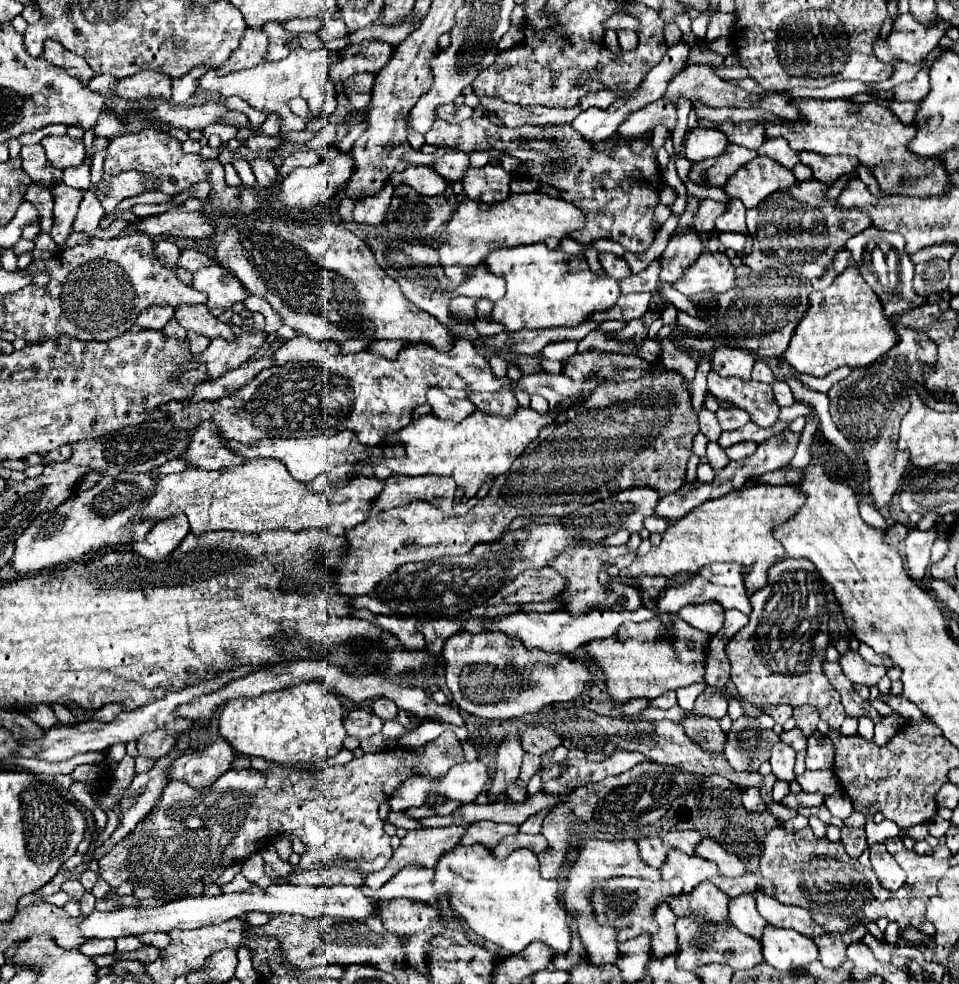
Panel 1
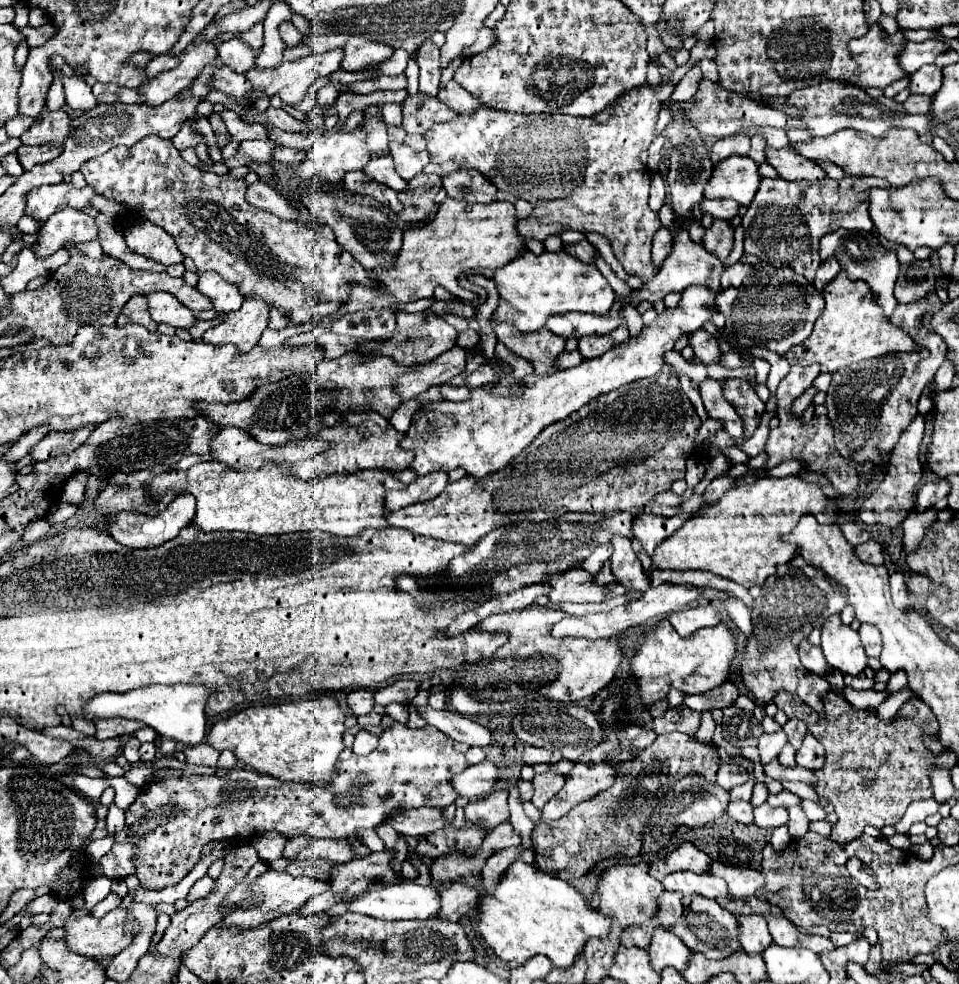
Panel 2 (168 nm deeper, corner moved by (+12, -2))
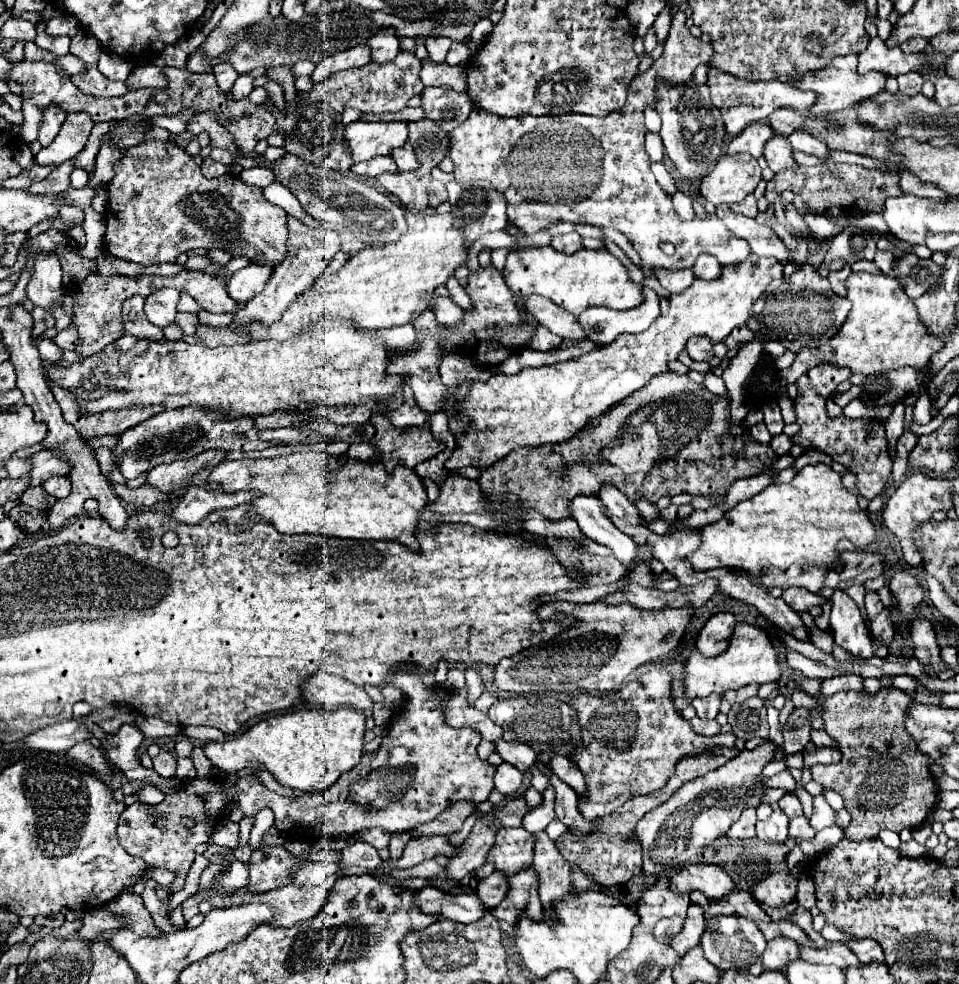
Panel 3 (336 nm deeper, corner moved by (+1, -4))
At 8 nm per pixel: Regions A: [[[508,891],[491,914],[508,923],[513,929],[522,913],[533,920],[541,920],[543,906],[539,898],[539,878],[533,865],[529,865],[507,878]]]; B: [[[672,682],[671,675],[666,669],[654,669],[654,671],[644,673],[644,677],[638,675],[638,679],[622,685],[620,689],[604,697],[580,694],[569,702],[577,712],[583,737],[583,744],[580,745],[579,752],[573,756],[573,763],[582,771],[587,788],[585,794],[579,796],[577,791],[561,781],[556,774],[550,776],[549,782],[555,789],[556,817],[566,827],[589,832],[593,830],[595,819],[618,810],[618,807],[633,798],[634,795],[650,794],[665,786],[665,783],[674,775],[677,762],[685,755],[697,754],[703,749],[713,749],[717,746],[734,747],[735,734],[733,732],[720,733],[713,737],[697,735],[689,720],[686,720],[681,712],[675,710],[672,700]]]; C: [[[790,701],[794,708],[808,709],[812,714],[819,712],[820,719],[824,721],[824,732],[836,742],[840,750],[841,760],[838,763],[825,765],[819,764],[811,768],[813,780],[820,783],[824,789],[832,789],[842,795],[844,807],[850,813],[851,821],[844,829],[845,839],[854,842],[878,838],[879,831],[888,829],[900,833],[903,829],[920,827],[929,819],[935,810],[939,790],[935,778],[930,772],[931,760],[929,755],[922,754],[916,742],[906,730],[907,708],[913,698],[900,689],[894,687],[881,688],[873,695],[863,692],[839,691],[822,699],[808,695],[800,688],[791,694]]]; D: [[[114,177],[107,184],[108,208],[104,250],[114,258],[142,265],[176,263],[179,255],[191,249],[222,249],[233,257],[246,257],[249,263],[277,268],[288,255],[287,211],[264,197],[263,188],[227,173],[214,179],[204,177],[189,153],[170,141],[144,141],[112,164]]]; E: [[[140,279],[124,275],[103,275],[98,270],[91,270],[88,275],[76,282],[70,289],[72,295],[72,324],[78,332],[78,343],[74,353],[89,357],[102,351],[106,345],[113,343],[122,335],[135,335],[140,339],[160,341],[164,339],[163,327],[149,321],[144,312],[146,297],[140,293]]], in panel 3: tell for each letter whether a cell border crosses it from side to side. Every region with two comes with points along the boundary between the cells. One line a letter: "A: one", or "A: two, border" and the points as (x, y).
A: one
B: two, border (579, 796), (576, 804), (577, 810), (588, 821), (592, 822)
C: one
D: one
E: two, border (135, 295), (132, 294), (121, 305), (122, 327), (125, 333)

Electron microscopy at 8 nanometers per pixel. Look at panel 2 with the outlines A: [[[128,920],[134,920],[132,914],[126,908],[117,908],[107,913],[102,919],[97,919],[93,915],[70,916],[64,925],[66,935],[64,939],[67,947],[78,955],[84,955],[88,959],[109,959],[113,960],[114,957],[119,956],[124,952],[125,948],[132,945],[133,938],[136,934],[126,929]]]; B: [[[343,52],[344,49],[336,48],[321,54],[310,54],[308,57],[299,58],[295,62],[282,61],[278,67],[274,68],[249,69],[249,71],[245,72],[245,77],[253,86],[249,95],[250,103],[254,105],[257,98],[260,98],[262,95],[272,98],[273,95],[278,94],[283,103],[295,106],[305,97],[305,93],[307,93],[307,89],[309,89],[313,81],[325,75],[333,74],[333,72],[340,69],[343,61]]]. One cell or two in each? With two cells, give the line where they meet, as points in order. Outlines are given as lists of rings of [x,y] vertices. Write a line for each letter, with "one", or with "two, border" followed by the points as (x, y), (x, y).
A: one
B: one

